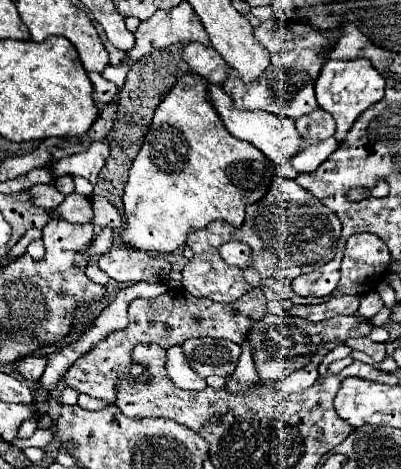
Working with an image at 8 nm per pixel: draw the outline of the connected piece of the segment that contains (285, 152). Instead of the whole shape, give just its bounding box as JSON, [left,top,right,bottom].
[207,84,301,166]

